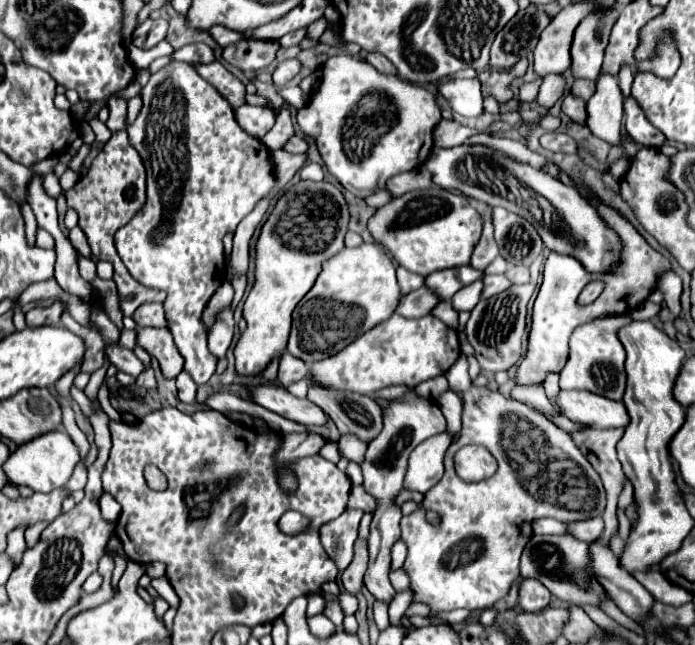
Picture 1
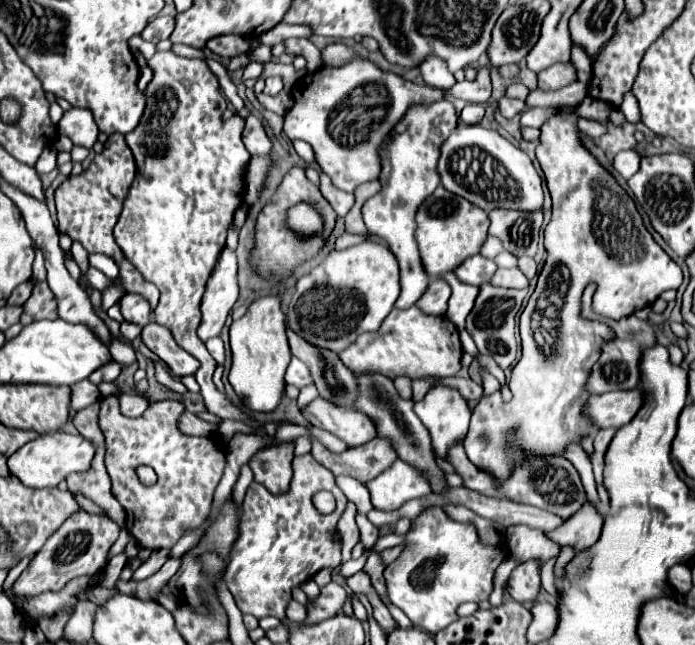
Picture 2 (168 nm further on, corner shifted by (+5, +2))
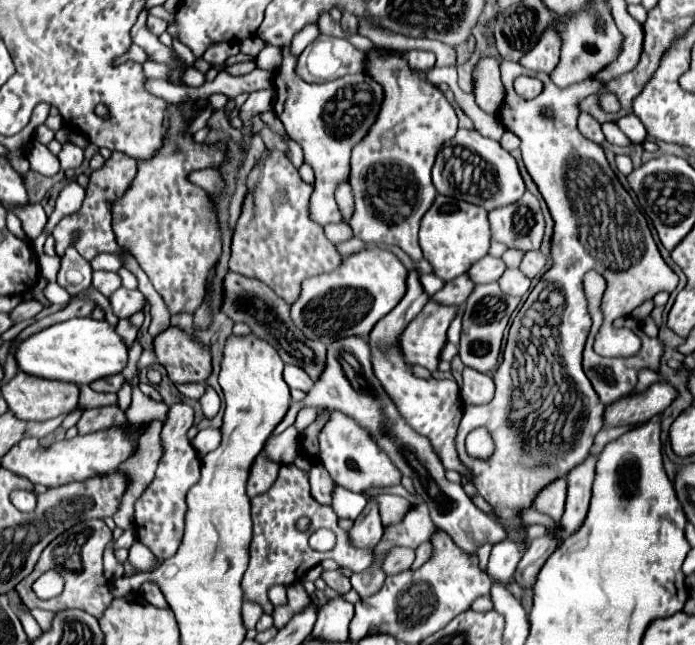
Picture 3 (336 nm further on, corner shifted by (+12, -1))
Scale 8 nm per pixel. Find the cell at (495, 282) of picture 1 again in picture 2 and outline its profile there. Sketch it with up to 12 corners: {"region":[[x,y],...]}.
{"region":[[499,268],[489,282],[501,288],[527,288],[519,268]]}

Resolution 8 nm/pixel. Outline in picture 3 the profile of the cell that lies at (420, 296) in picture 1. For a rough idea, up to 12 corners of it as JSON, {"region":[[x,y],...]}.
{"region":[[460,275],[432,299],[442,305],[464,305],[474,291],[472,279]]}

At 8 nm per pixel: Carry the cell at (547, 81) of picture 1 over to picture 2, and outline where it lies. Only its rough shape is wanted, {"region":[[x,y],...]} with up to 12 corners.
{"region":[[573,64],[539,72],[541,90],[559,90],[575,82]]}

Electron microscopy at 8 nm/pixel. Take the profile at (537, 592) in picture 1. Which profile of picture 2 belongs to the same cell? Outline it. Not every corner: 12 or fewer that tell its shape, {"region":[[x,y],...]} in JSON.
{"region":[[539,562],[515,568],[507,592],[517,602],[533,602],[541,590]]}

